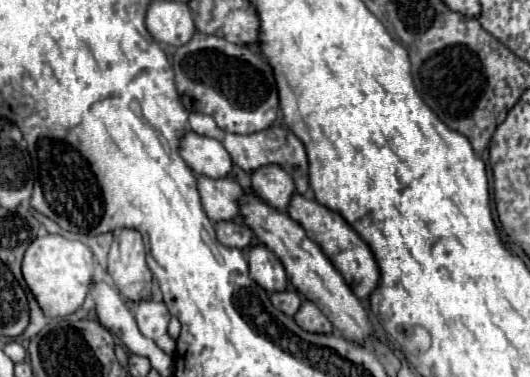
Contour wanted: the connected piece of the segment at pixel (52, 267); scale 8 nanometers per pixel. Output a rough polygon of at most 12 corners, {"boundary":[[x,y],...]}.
{"boundary":[[59,234],[35,238],[21,270],[43,314],[81,308],[93,252]]}

